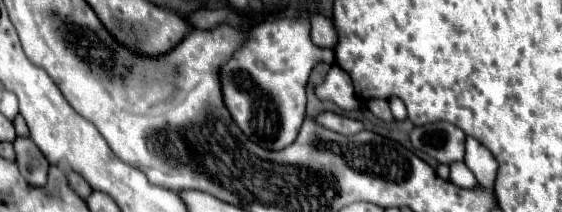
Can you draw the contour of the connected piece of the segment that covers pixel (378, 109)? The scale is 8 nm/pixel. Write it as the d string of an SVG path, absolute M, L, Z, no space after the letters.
M372 98L372 100L366 102L366 106L368 106L368 110L370 110L376 118L380 118L380 120L384 120L384 122L394 122L394 116L392 116L390 106L388 106L386 100L376 100L376 98Z

